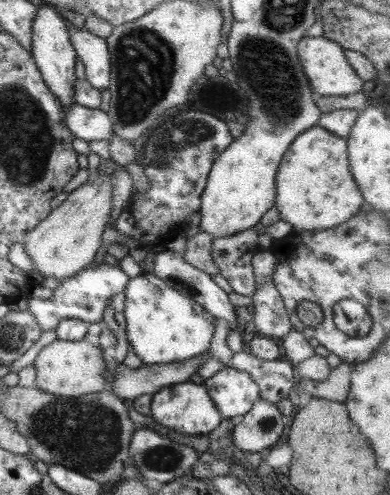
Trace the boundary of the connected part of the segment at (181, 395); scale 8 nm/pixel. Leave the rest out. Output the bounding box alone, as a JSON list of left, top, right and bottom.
[148,380,222,434]

